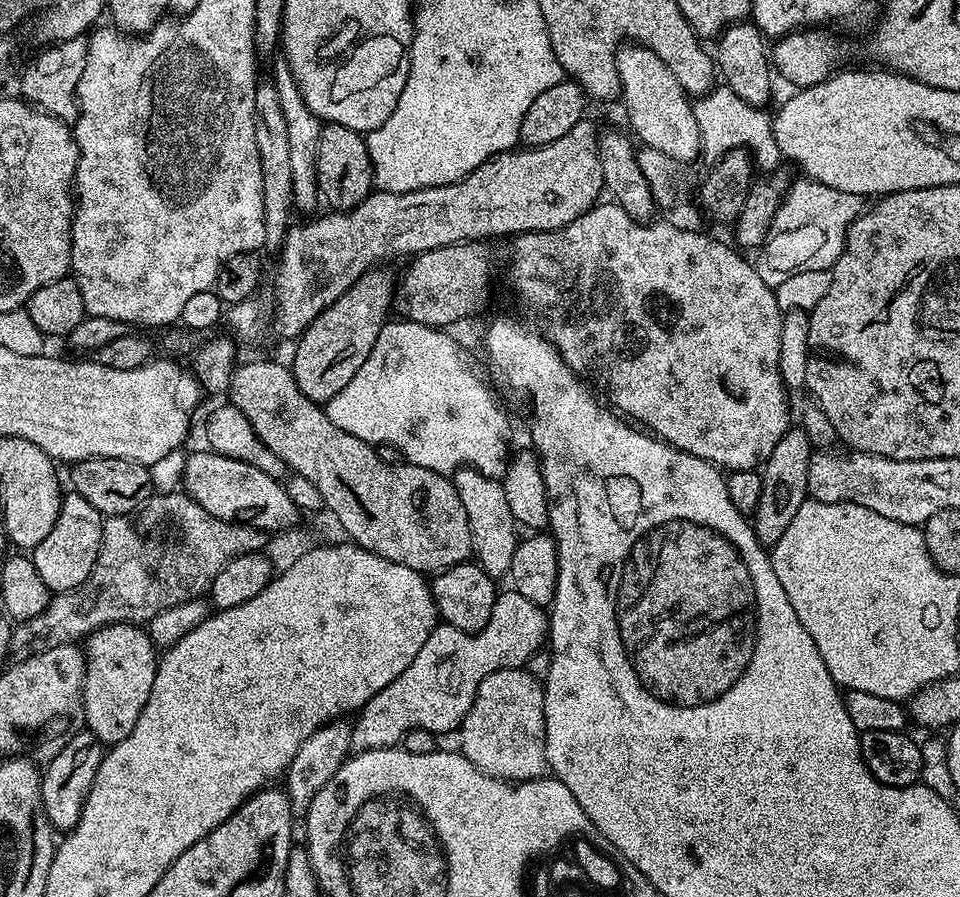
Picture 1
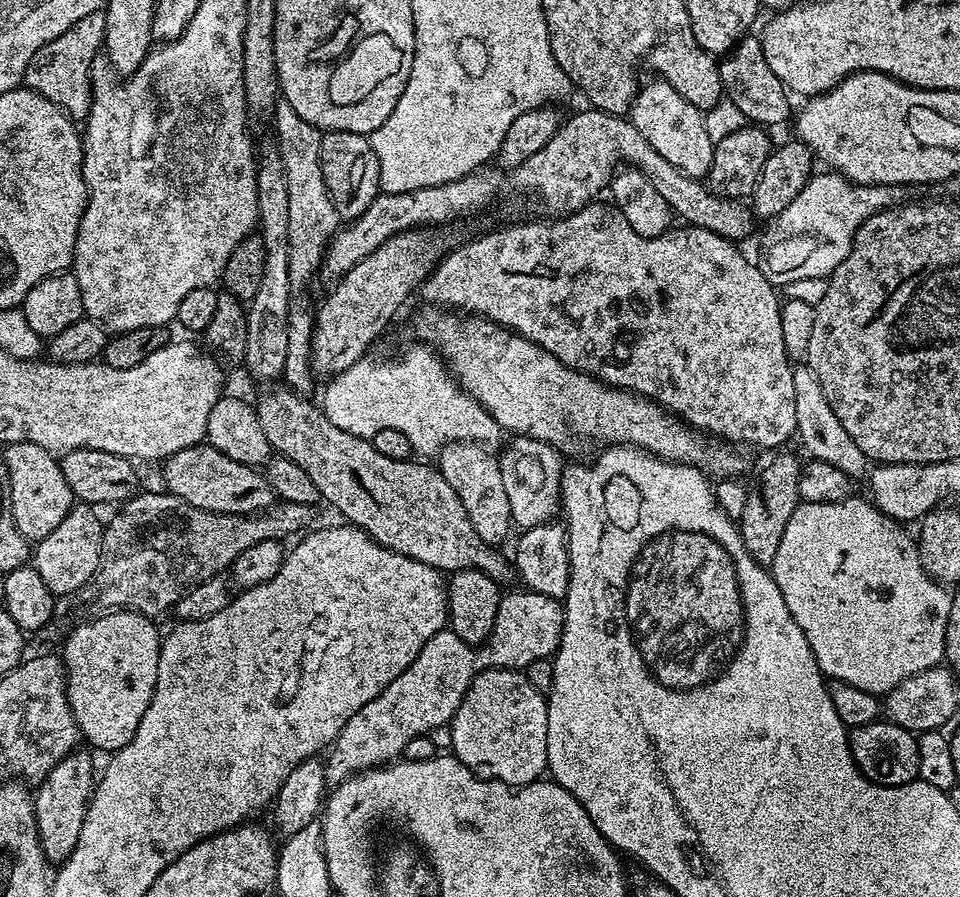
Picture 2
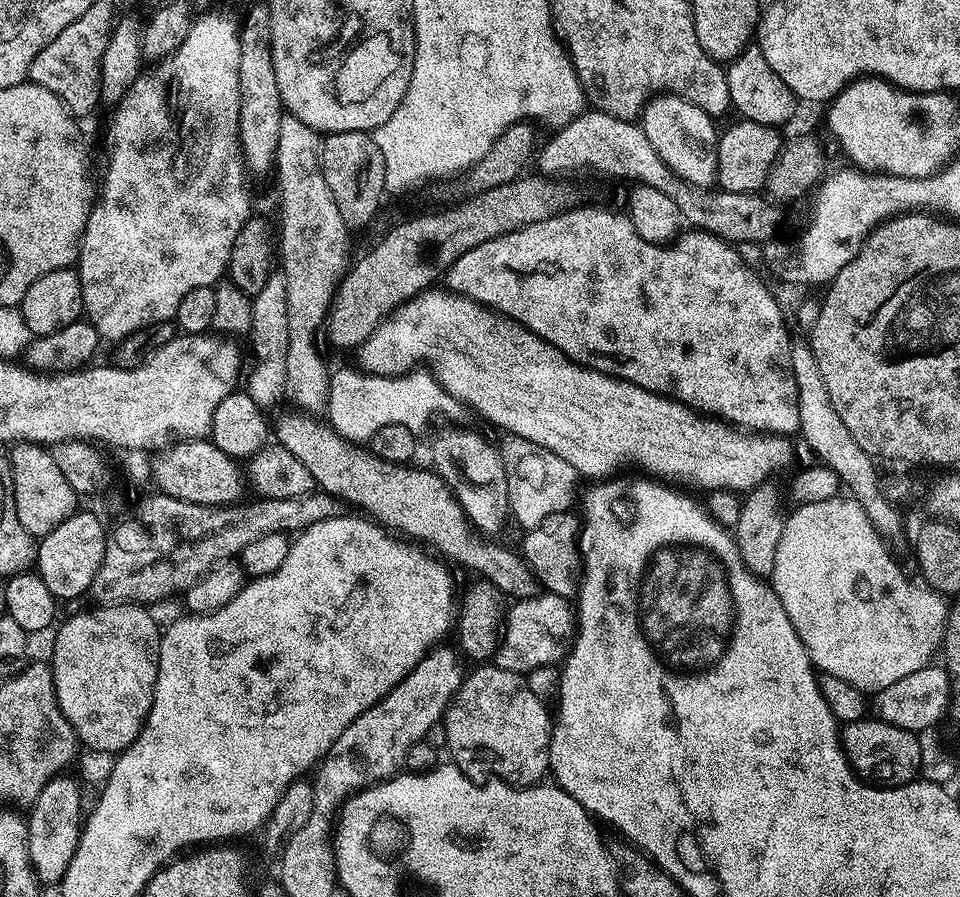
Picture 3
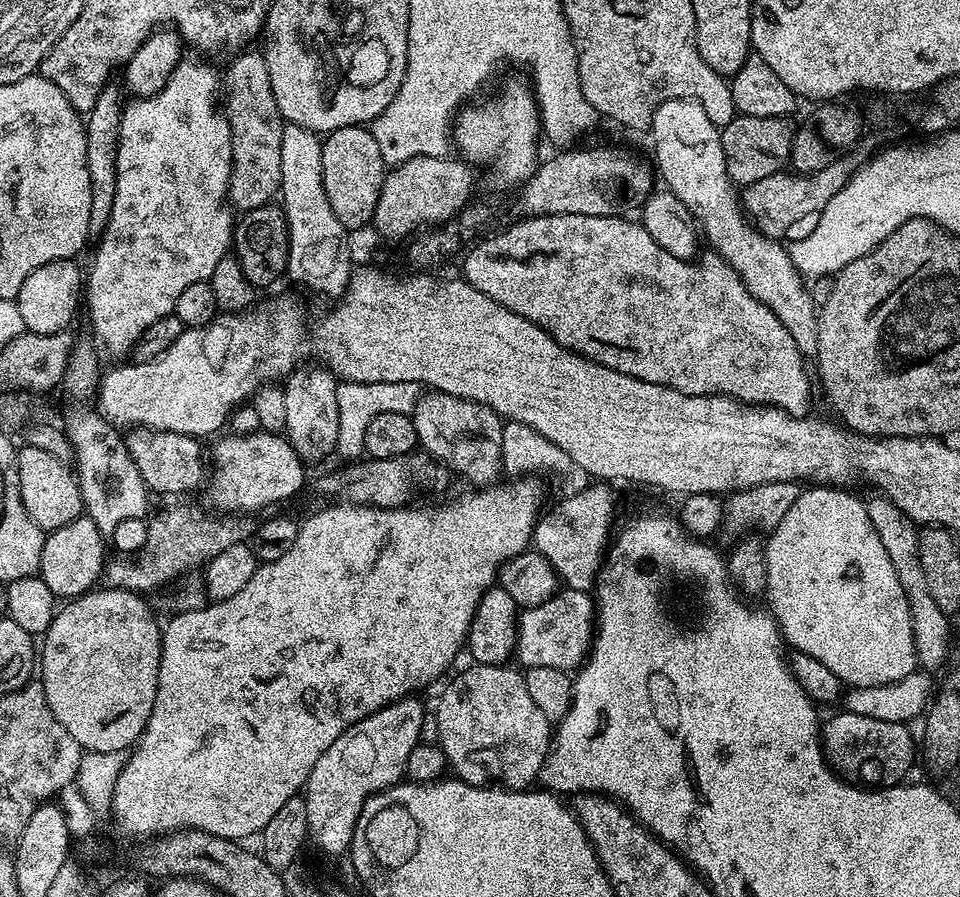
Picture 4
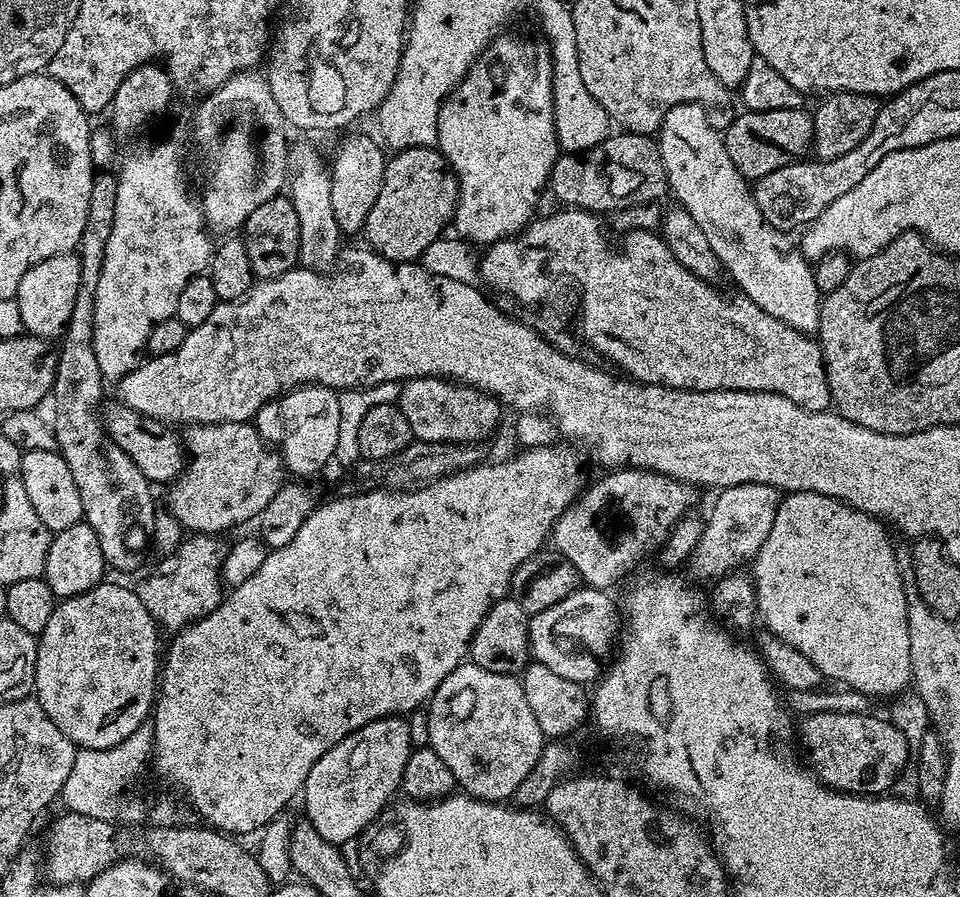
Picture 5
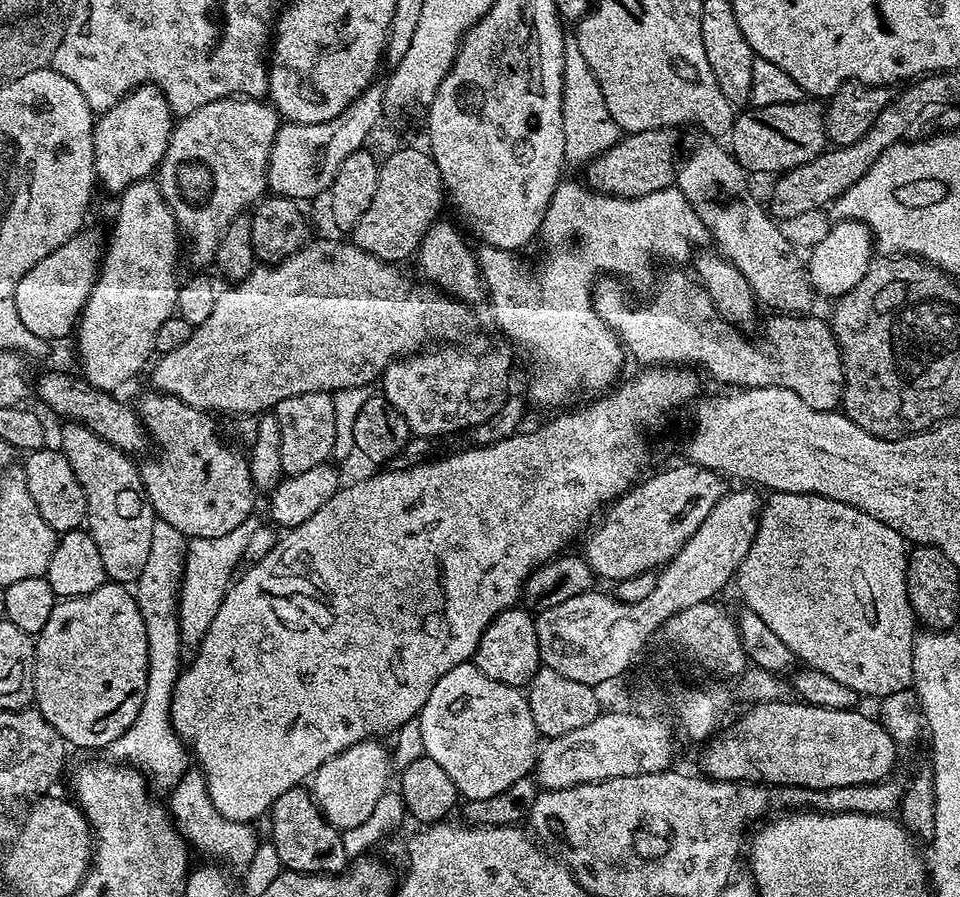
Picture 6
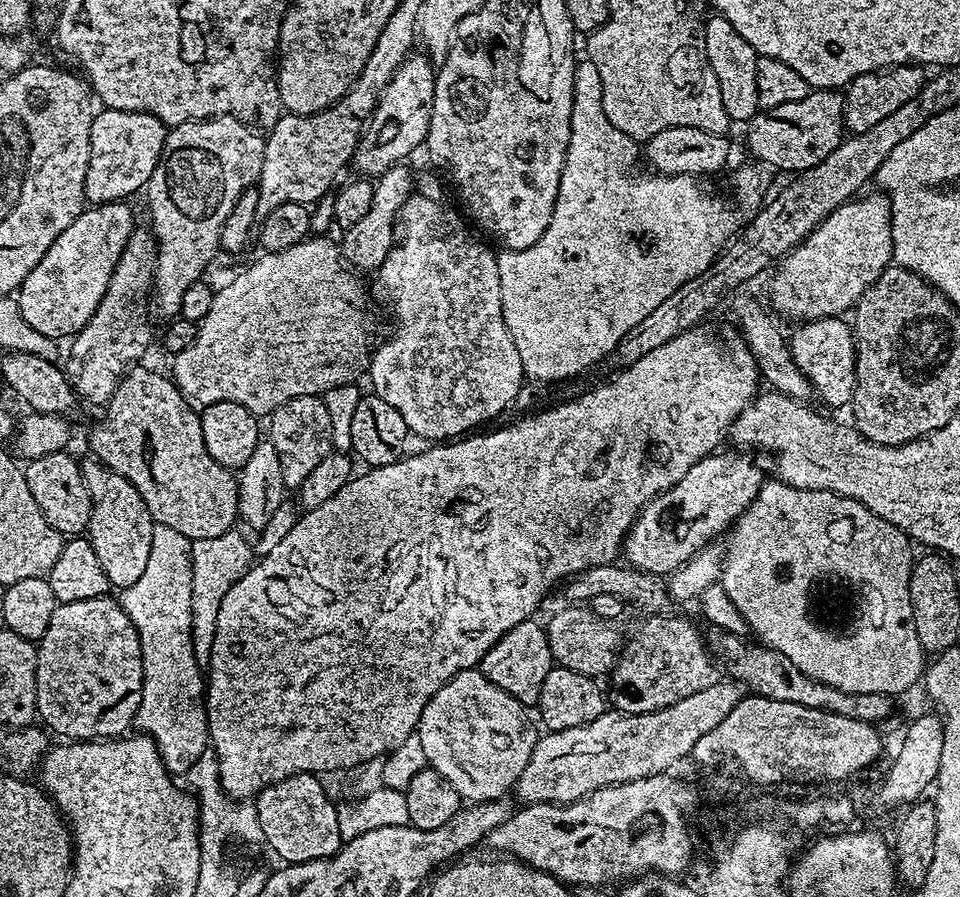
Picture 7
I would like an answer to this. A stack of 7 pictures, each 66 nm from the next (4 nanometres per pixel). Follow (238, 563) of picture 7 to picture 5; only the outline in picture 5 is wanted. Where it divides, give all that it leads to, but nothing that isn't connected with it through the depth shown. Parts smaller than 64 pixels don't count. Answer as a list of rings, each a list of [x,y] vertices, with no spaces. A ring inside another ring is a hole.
[[[194,534],[187,537],[177,549],[179,554],[174,568],[166,574],[154,574],[135,581],[133,588],[142,606],[159,623],[170,622],[174,628],[200,621],[218,608],[224,597],[221,579],[222,564],[227,553],[223,539],[212,534]]]

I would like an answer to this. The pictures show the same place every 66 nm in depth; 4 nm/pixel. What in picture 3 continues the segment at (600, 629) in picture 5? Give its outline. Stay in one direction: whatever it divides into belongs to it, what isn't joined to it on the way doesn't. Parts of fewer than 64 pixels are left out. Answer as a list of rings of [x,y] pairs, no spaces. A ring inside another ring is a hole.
[[[552,592],[537,594],[531,600],[515,601],[506,612],[500,648],[496,651],[494,657],[495,667],[502,670],[510,670],[511,672],[527,674],[532,672],[536,667],[559,665],[572,647],[578,623],[577,613],[574,611],[573,605],[571,608],[568,603],[570,603],[569,597],[555,596]]]

